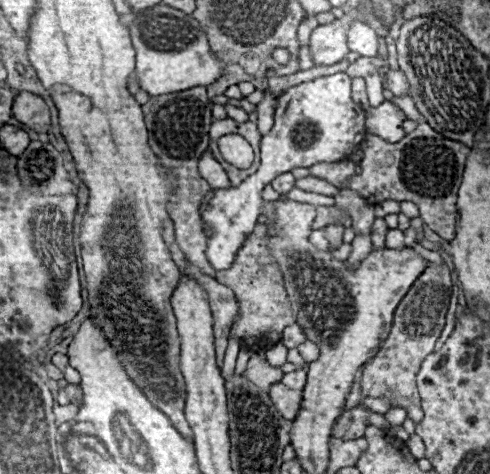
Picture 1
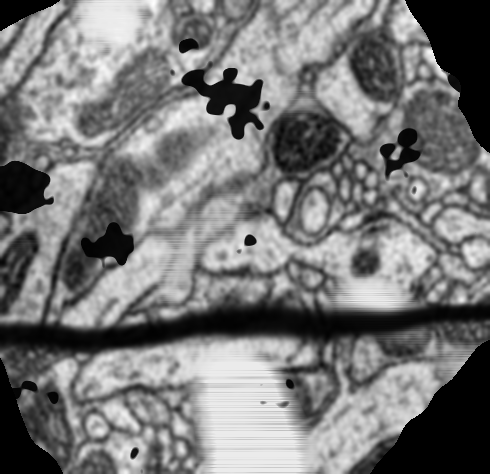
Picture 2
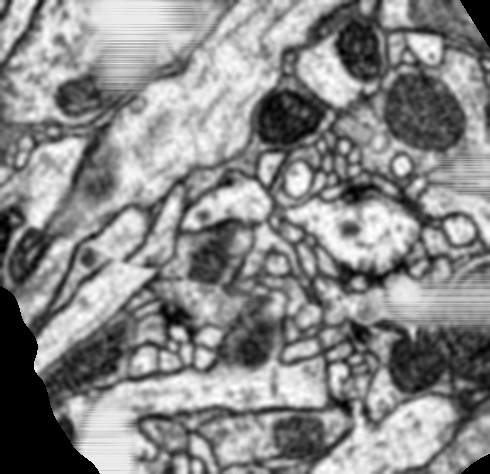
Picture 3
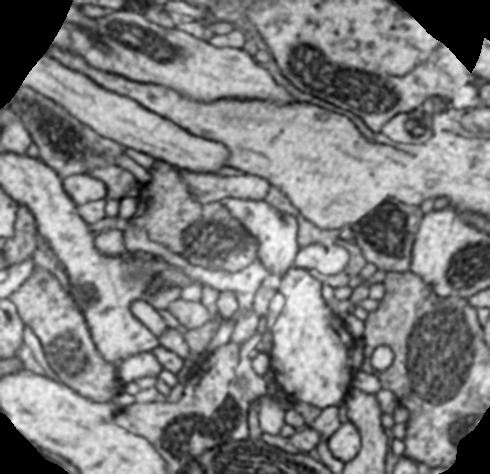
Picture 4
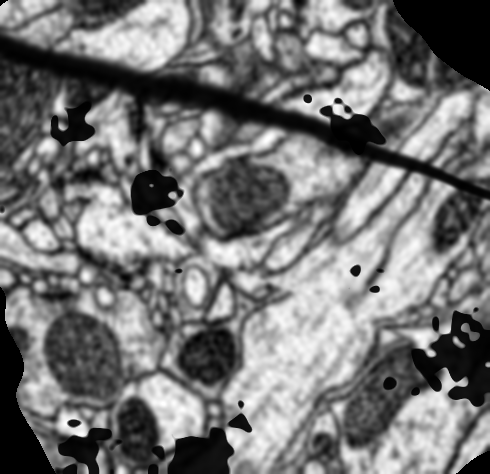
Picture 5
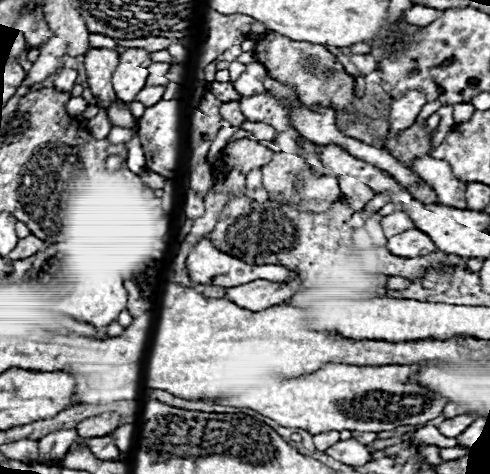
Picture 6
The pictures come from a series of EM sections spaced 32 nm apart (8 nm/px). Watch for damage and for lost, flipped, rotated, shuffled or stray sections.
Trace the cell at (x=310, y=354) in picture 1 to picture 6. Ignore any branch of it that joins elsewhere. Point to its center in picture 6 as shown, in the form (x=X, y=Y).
(x=357, y=193)

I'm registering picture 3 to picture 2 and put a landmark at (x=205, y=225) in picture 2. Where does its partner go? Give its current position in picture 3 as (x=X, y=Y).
(x=188, y=192)

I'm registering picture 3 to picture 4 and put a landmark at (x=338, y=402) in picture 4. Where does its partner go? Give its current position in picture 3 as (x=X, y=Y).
(x=422, y=221)

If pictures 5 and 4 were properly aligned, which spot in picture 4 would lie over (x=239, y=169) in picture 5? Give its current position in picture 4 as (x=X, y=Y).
(x=192, y=253)

